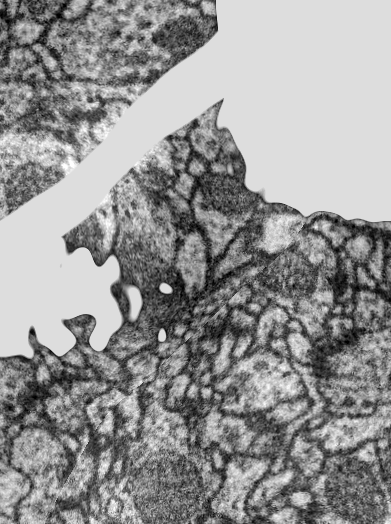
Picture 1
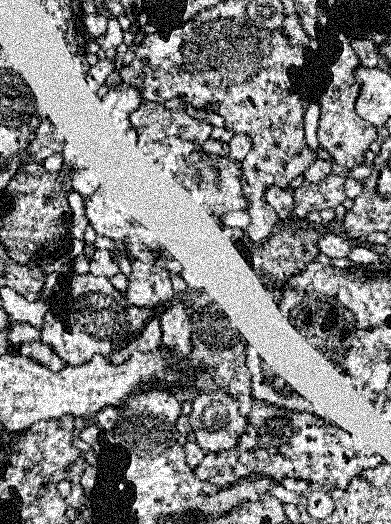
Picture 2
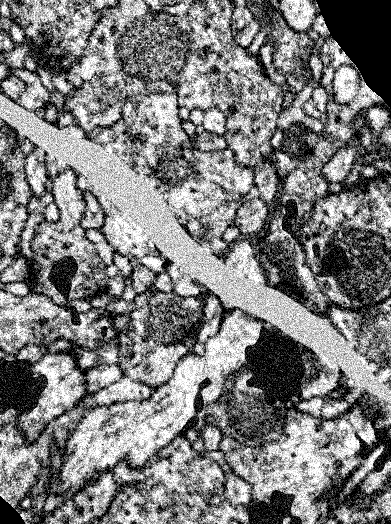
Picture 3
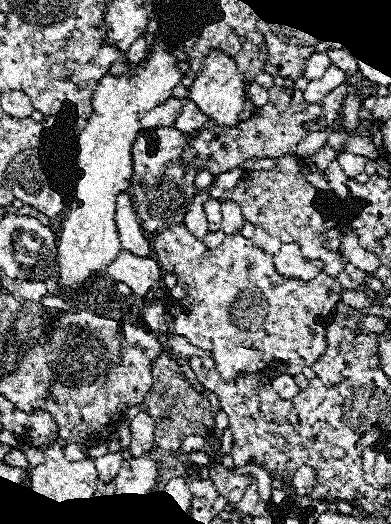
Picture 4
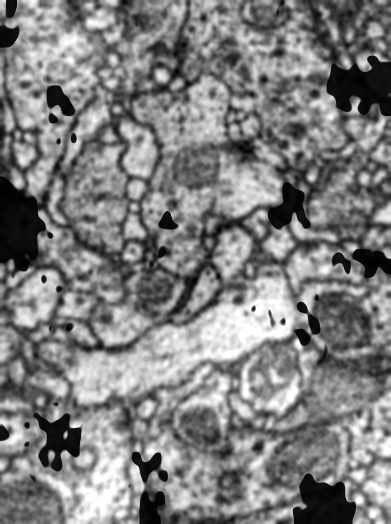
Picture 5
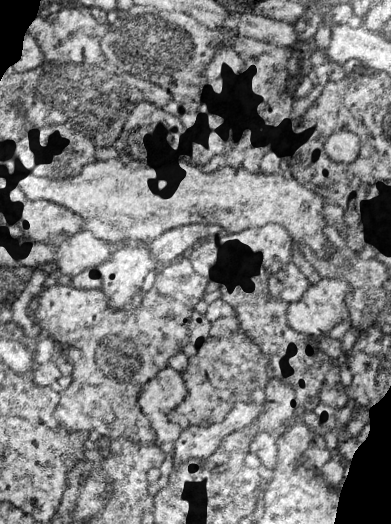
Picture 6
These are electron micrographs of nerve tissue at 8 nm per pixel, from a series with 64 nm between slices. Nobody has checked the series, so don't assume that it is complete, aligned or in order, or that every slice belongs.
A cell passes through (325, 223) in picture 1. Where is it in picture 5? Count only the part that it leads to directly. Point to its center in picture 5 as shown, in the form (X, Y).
(81, 331)

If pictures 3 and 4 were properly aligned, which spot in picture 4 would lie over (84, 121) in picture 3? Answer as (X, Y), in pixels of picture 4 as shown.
(347, 303)

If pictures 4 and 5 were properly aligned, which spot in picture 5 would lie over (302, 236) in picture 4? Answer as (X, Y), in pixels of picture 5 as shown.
(109, 160)

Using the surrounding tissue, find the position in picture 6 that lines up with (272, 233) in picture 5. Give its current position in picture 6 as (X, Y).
(85, 261)

